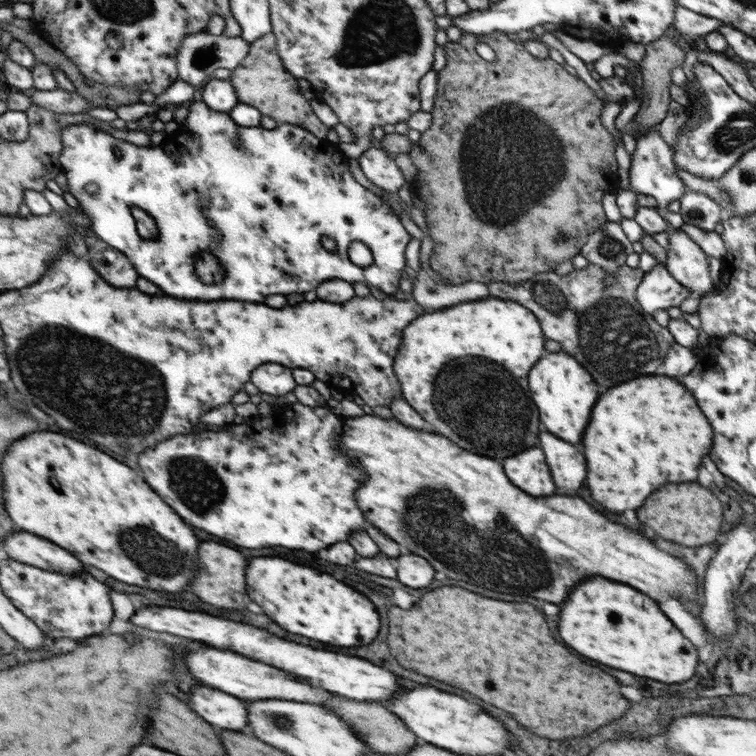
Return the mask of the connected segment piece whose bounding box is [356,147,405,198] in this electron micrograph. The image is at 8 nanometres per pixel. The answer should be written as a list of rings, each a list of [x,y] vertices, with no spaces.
[[[371,147],[356,160],[365,178],[371,184],[383,189],[389,196],[396,198],[397,190],[405,184],[405,180],[390,154],[386,154],[384,150]]]

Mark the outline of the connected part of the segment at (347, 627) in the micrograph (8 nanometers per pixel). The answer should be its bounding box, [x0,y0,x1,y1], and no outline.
[249,558,379,648]

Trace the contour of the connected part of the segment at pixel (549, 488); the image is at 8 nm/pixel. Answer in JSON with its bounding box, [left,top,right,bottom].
[503,448,555,496]

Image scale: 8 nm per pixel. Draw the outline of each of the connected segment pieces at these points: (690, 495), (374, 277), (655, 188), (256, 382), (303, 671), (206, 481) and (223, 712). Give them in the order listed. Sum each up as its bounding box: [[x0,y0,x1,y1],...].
[[635,482,725,546],[61,101,409,302],[628,128,683,211],[253,364,295,397],[129,606,401,702],[137,402,365,552],[189,686,249,733]]

